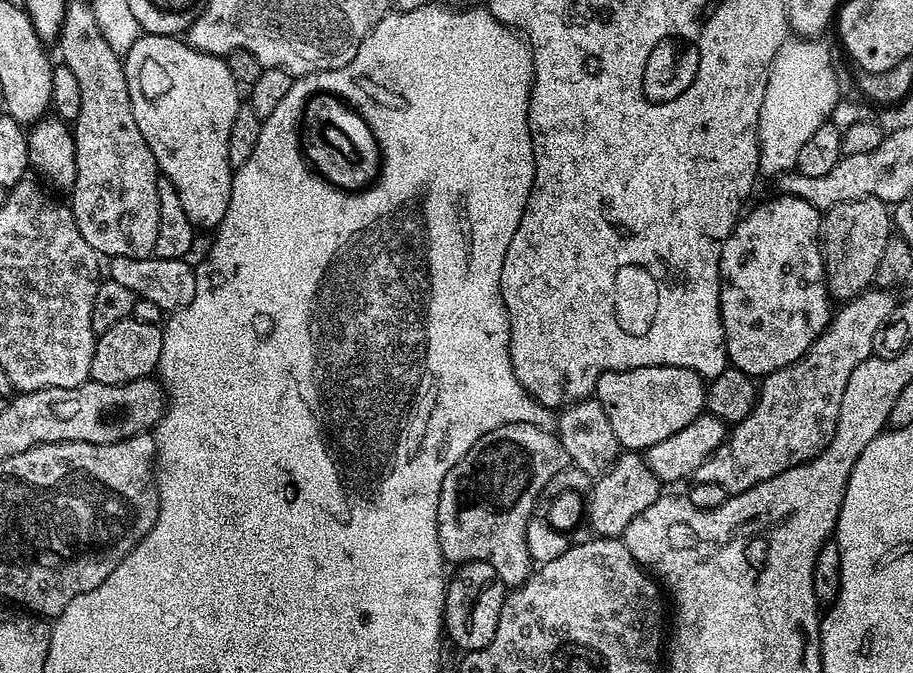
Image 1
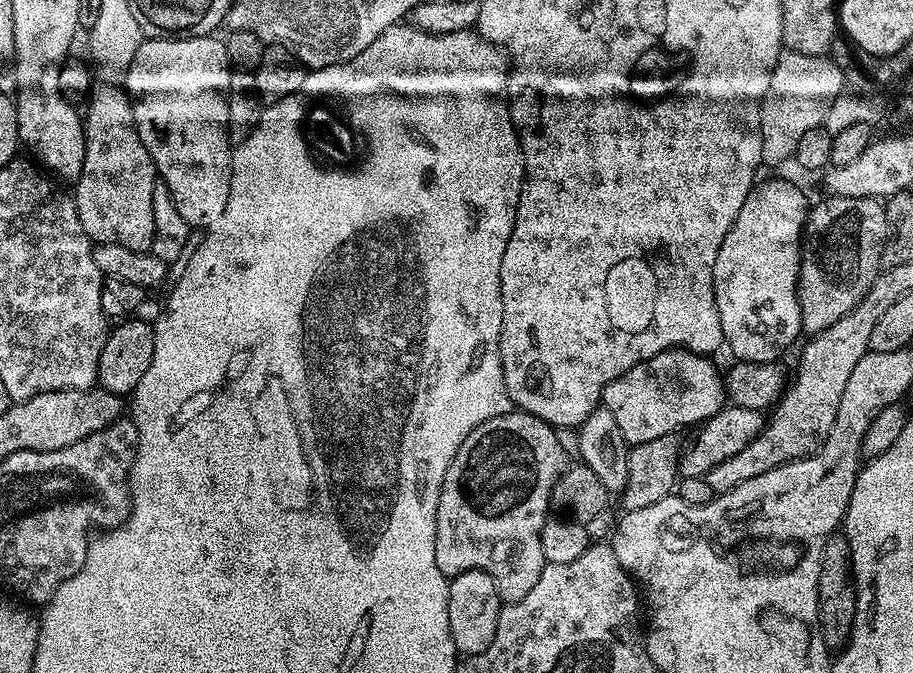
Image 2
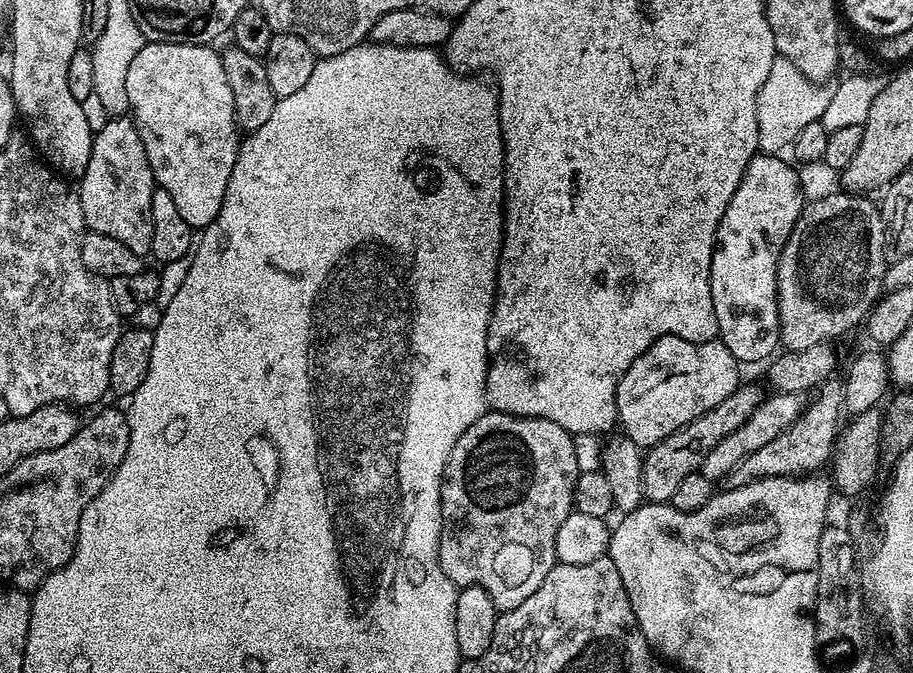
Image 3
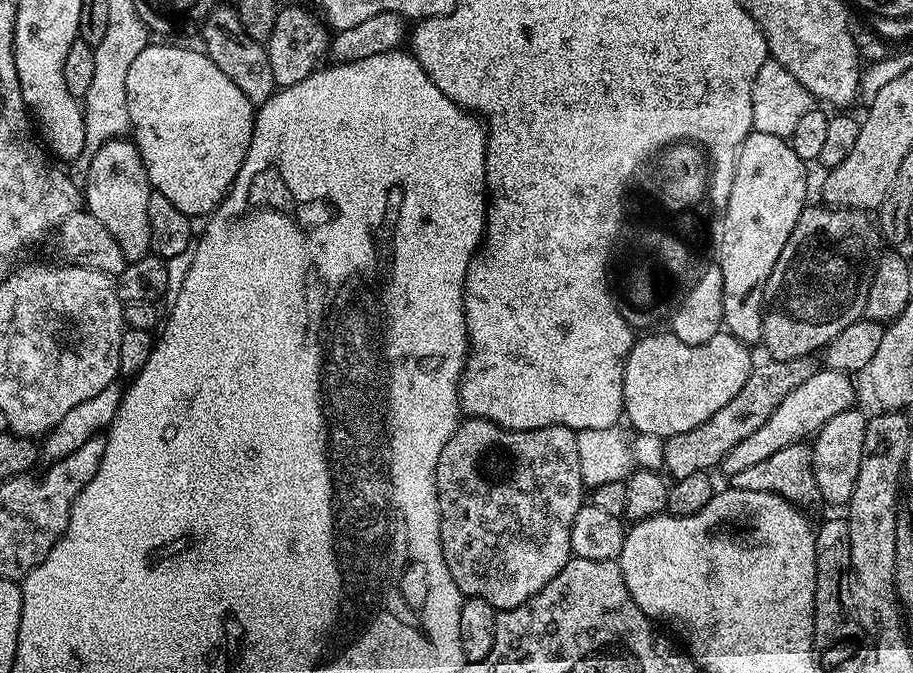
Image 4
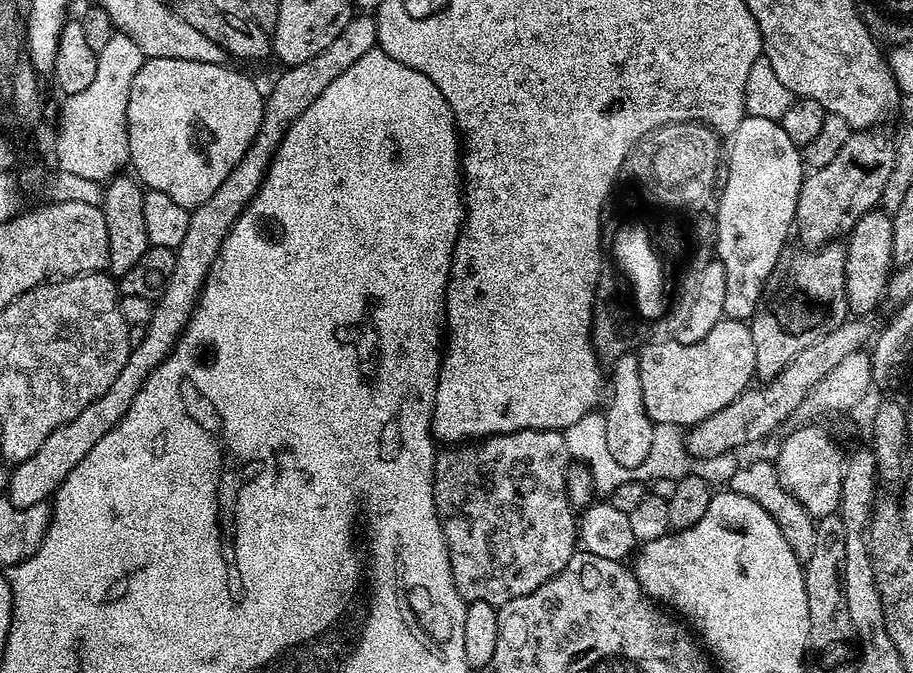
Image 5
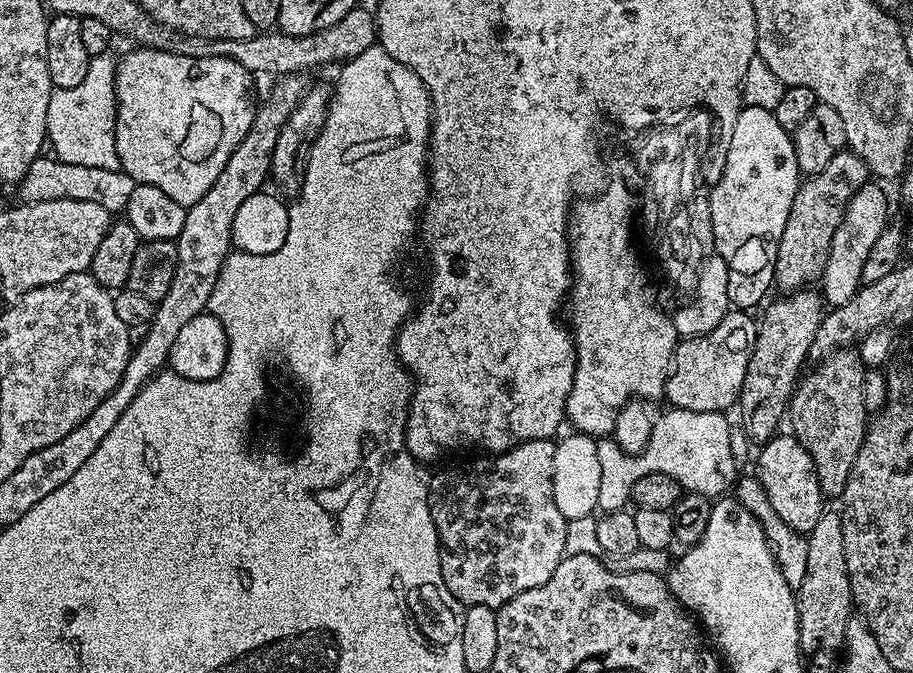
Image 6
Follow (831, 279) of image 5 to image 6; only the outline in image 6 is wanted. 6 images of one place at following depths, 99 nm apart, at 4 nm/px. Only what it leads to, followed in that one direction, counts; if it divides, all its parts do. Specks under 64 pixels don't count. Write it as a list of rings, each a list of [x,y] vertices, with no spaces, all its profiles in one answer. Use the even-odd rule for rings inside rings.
[[[797,290],[781,295],[781,300],[776,300],[764,312],[764,317],[759,317],[758,331],[754,350],[750,354],[750,366],[746,366],[746,382],[742,382],[738,409],[740,408],[740,420],[744,423],[744,432],[752,440],[757,440],[757,445],[762,446],[767,440],[772,439],[781,431],[780,419],[785,419],[790,408],[790,401],[796,385],[801,379],[800,367],[808,356],[812,344],[817,343],[820,333],[820,321],[826,315],[826,304],[819,291]]]

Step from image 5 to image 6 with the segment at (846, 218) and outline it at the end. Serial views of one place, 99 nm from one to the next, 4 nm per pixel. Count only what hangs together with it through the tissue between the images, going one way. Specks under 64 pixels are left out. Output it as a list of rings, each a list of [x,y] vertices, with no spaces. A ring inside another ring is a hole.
[[[851,150],[837,153],[820,173],[801,179],[800,189],[794,194],[794,202],[790,202],[790,218],[786,218],[782,242],[778,242],[774,284],[777,289],[781,288],[781,293],[794,292],[819,281],[820,275],[824,273],[834,230],[838,230],[844,217],[844,207],[848,205],[849,198],[869,180],[868,167]]]

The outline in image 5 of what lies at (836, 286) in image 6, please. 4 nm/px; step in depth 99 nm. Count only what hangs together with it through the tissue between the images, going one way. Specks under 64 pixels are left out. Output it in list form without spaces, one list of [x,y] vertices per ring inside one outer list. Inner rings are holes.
[[[883,210],[867,212],[846,236],[846,298],[852,314],[872,314],[876,303],[885,299],[889,275],[893,271],[892,243],[894,230],[892,216]]]

